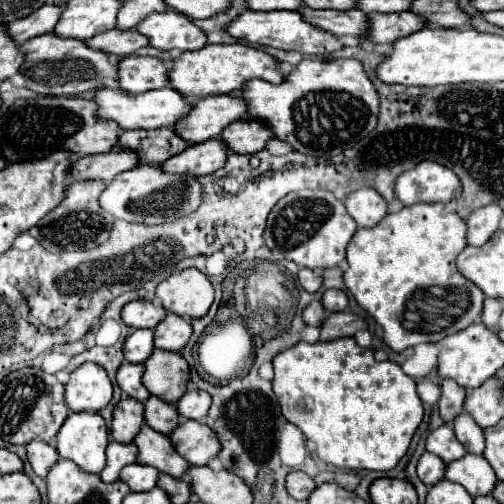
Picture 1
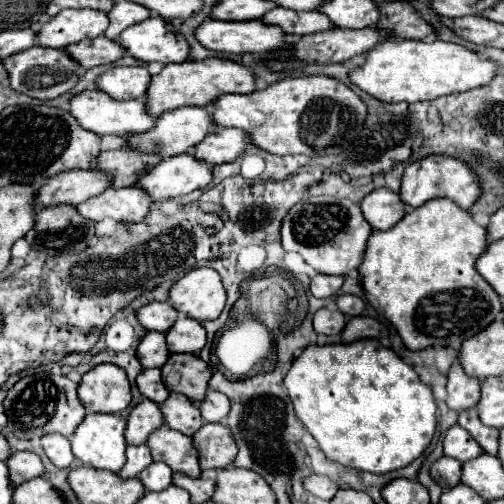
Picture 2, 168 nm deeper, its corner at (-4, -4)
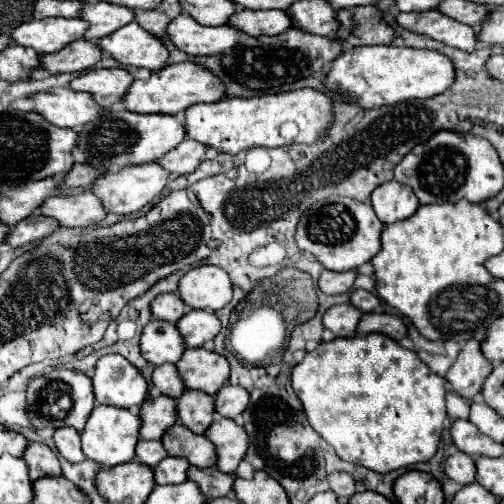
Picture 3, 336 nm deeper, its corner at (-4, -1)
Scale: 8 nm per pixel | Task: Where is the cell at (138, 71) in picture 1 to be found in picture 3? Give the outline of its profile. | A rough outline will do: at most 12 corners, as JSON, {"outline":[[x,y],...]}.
{"outline":[[92,69],[70,89],[90,93],[100,107],[124,97],[132,75],[124,69]]}

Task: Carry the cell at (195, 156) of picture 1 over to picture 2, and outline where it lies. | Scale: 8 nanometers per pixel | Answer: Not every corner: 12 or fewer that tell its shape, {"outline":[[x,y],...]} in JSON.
{"outline":[[192,154],[164,158],[138,184],[152,200],[212,182],[212,164]]}

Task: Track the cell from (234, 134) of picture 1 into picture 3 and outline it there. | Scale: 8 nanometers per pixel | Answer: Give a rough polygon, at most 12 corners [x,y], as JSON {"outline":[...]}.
{"outline":[[184,139],[156,163],[172,177],[202,163],[204,145]]}

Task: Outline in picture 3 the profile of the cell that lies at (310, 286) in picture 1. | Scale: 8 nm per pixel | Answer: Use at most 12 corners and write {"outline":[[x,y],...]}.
{"outline":[[324,269],[318,287],[326,295],[340,295],[352,289],[356,271]]}

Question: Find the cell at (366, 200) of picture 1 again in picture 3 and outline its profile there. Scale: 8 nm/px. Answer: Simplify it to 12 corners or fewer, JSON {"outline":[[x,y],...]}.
{"outline":[[388,181],[372,191],[382,223],[412,217],[420,207],[406,185]]}

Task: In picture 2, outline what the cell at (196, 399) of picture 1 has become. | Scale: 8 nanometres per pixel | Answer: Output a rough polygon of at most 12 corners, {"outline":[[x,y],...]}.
{"outline":[[208,390],[200,404],[206,422],[220,422],[230,410],[228,398]]}

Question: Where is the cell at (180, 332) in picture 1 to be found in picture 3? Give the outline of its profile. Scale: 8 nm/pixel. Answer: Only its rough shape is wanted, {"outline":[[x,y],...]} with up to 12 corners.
{"outline":[[190,309],[178,323],[188,347],[220,333],[212,311]]}

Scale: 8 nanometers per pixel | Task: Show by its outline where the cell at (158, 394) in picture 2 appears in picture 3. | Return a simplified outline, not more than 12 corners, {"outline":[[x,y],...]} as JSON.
{"outline":[[176,365],[156,367],[152,381],[164,395],[186,391]]}

